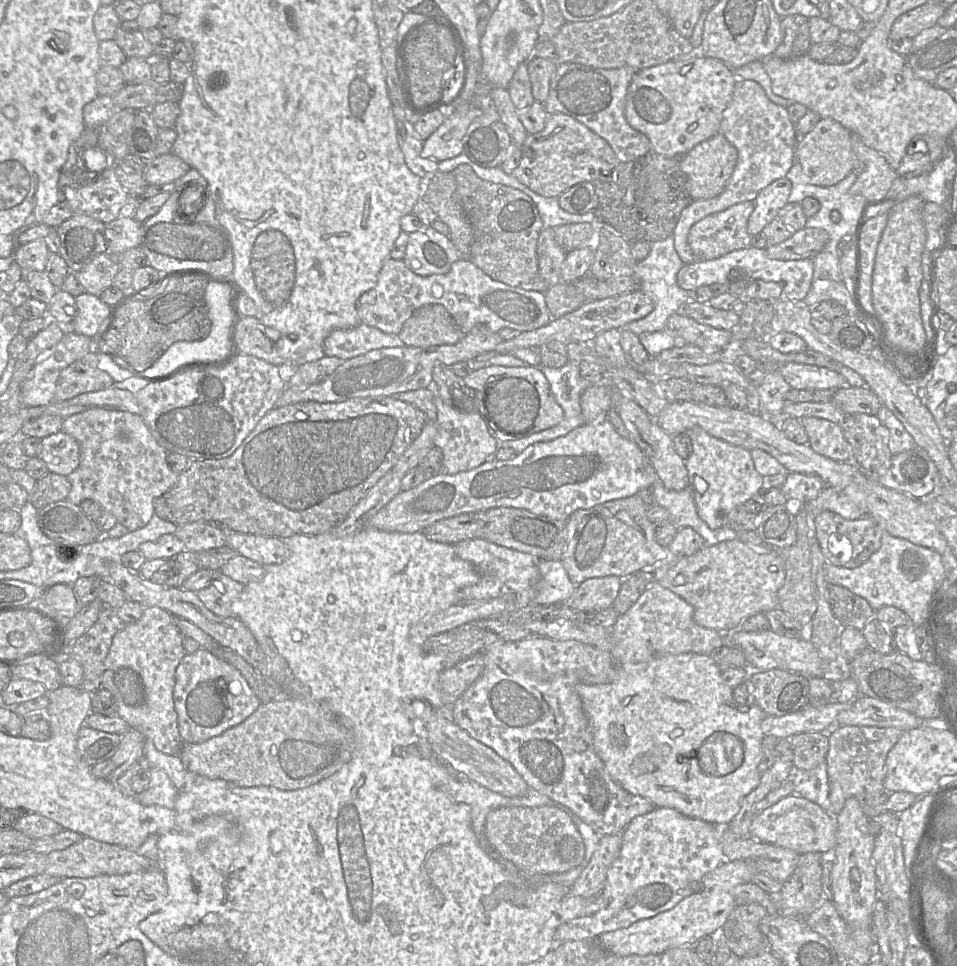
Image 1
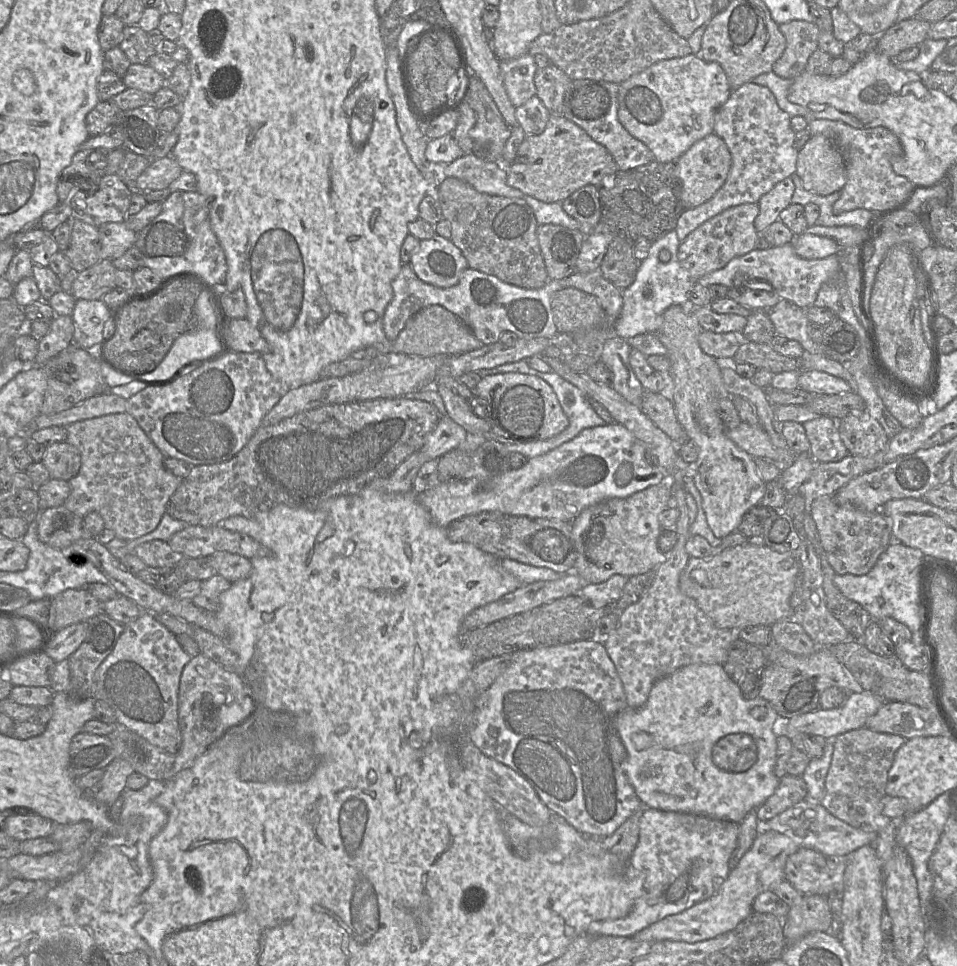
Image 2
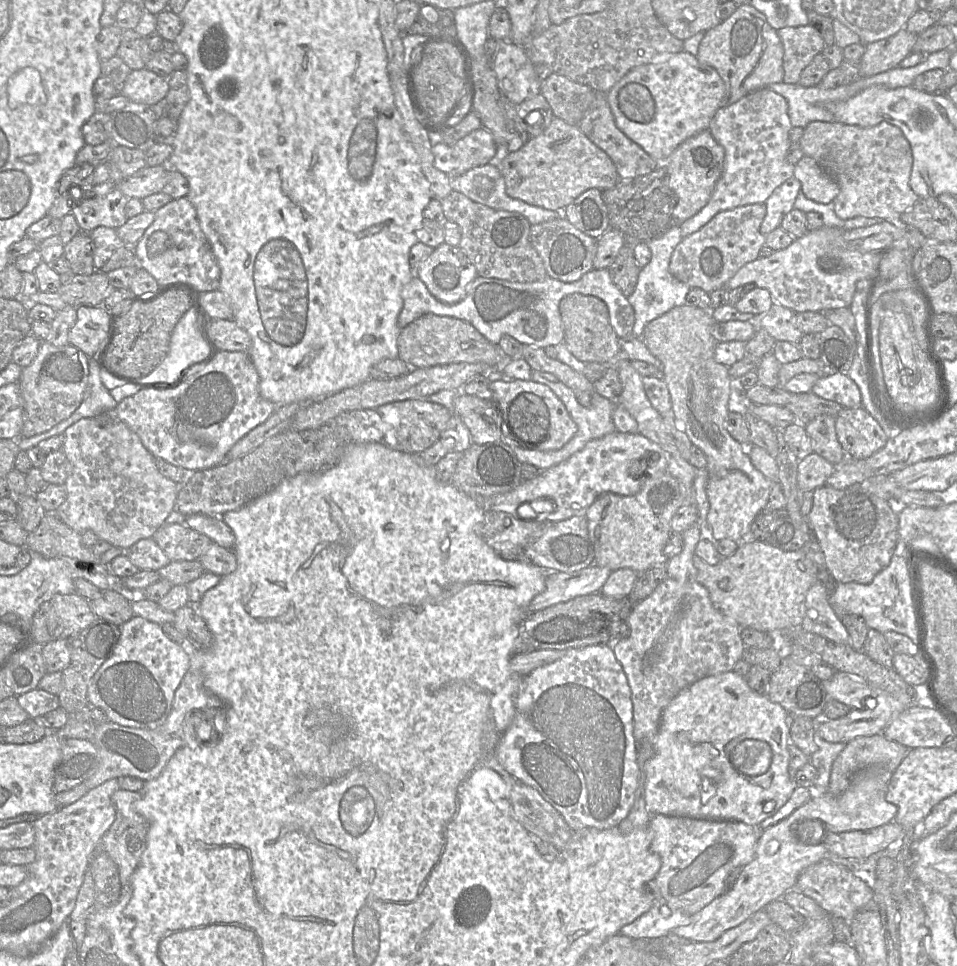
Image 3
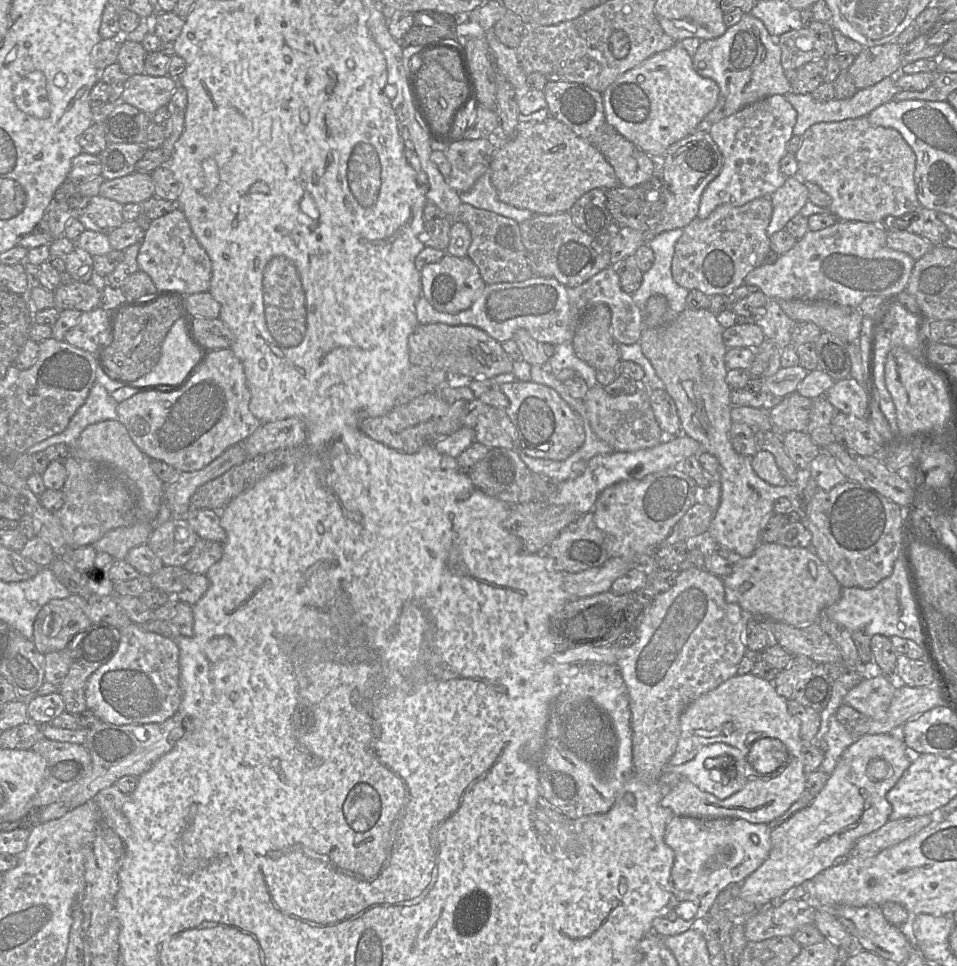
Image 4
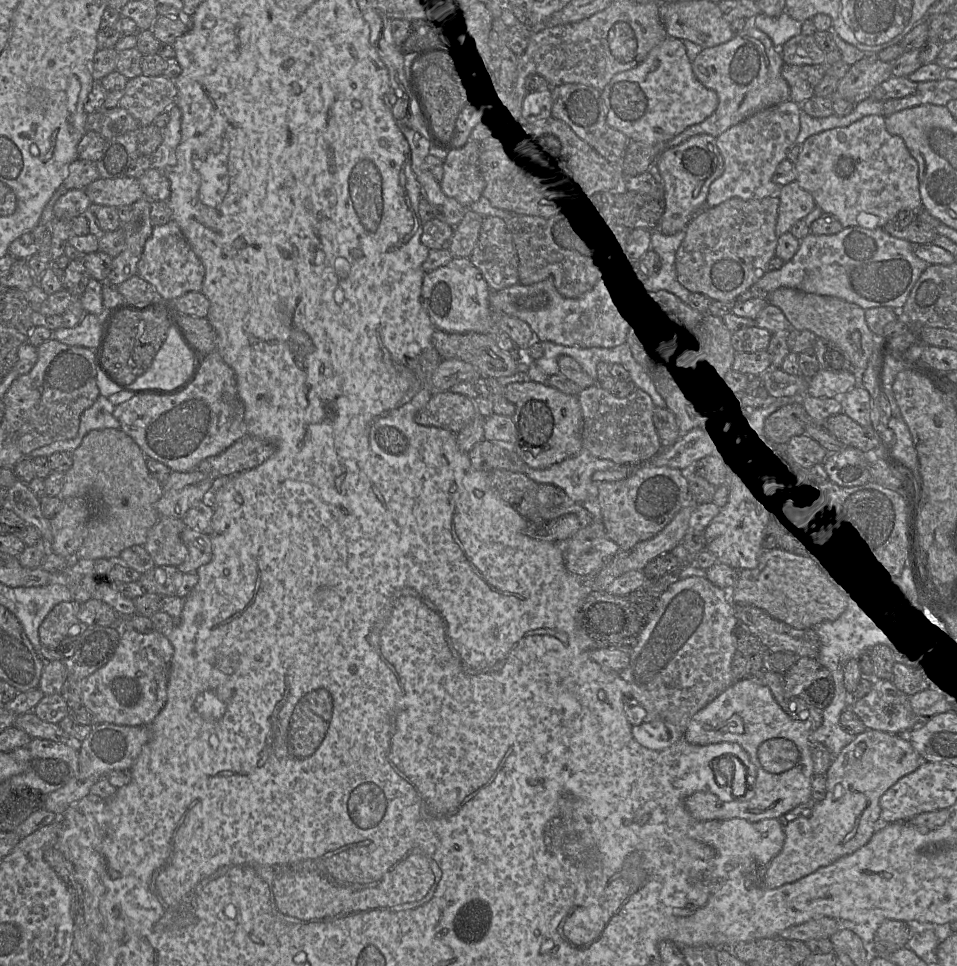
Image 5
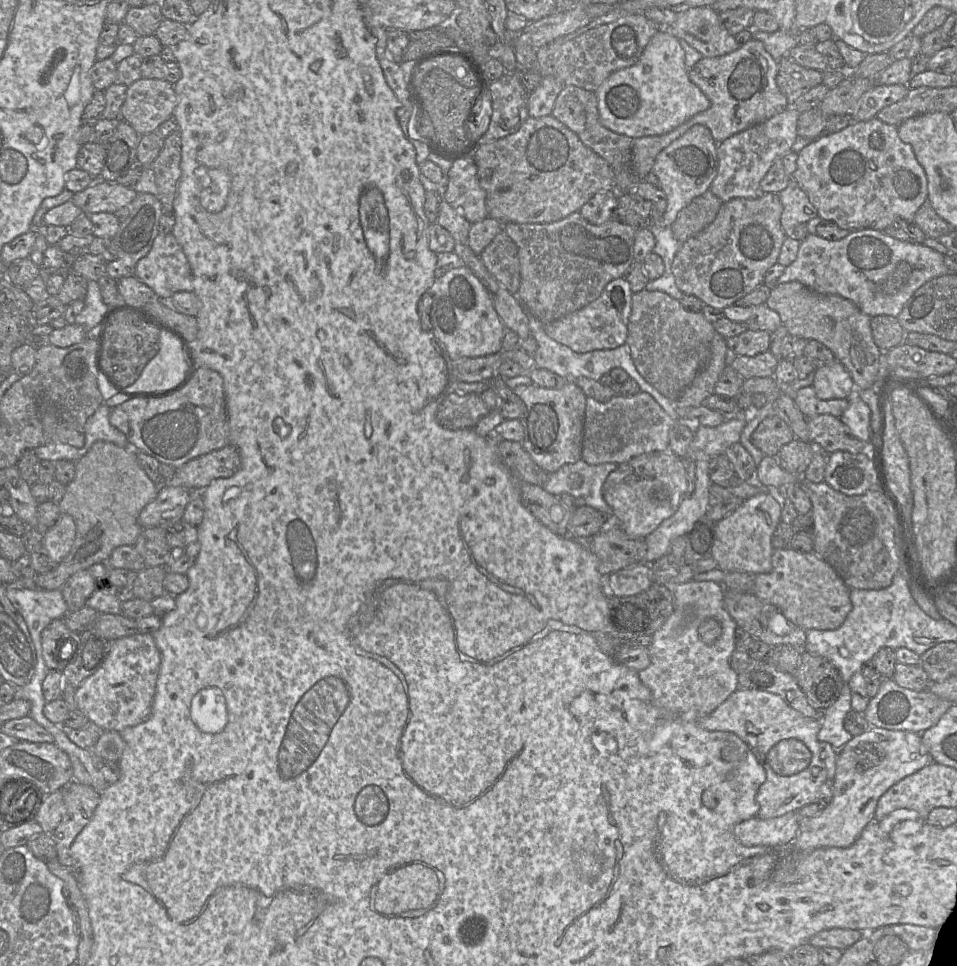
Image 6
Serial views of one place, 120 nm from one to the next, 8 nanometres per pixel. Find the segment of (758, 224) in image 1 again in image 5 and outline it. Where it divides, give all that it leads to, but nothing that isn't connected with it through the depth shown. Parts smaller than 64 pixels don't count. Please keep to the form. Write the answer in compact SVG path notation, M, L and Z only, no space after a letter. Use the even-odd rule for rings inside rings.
M796 181L782 186L778 198L779 209L775 229L777 237L789 232L797 221L804 220L816 207L812 195Z

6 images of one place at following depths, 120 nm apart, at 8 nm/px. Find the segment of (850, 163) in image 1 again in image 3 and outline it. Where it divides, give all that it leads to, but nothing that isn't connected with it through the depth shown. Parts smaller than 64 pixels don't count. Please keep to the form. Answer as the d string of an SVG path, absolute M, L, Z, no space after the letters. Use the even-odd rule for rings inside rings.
M806 155L795 165L794 177L801 183L801 191L804 195L818 203L830 203L840 192L835 178L812 157Z

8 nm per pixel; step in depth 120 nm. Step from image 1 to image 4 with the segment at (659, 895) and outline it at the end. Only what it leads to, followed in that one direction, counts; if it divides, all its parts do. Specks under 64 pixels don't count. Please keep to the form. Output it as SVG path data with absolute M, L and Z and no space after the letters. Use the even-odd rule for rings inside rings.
M674 815L664 832L664 841L674 852L670 876L672 892L678 902L692 902L696 913L690 919L677 915L675 919L658 917L653 920L652 931L661 937L674 936L687 931L695 920L705 917L723 889L739 885L767 859L771 849L771 830L769 824L754 824L738 818Z

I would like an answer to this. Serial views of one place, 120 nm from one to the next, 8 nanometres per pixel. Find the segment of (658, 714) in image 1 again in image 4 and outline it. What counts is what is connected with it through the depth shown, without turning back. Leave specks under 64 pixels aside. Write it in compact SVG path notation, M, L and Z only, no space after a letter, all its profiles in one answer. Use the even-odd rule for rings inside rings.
M750 673L737 674L691 702L680 716L680 735L668 766L688 762L700 748L713 743L724 743L734 747L734 750L733 754L722 754L722 758L712 760L709 764L727 767L726 774L737 767L746 784L731 796L719 799L682 778L661 800L661 805L669 808L674 815L738 818L754 824L769 824L781 816L806 790L800 723L789 712L786 700L776 692L773 682Z

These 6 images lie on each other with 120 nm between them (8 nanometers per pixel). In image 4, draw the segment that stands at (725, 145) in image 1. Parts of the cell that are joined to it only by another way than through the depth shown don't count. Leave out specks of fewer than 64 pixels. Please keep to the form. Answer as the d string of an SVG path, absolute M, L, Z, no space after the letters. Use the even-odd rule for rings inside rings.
M696 129L671 145L665 155L658 160L666 198L664 216L654 229L644 233L644 241L648 242L662 232L677 228L683 229L690 224L698 215L705 188L719 175L722 167L723 156L708 129Z

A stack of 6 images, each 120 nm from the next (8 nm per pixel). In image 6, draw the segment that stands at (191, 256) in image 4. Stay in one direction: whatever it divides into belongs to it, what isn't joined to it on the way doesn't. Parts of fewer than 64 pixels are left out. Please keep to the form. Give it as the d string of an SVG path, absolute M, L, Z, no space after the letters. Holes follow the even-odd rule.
M172 233L158 234L149 253L138 261L135 276L150 287L160 300L170 300L178 292L194 291L190 264Z

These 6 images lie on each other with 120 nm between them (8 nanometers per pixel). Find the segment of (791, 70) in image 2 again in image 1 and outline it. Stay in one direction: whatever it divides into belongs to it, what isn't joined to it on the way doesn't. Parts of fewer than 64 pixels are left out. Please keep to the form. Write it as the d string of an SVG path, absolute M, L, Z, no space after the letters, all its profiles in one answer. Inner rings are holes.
M794 14L782 18L784 39L775 50L774 56L780 59L793 59L805 54L812 45L808 18Z

